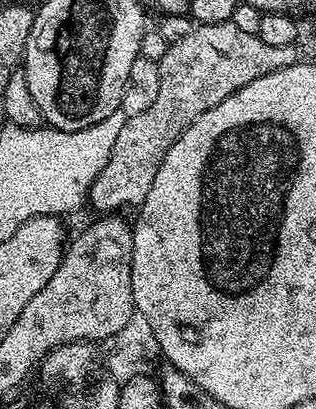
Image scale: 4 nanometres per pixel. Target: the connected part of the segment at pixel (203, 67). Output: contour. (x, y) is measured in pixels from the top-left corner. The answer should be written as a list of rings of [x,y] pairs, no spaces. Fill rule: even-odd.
[[[232,21],[190,28],[183,39],[170,44],[167,55],[163,55],[159,62],[159,92],[151,107],[139,111],[139,115],[125,118],[115,139],[111,159],[107,159],[107,167],[99,171],[95,183],[89,188],[88,204],[93,204],[101,215],[125,211],[121,209],[128,205],[140,206],[147,191],[151,191],[151,183],[155,183],[159,163],[163,163],[175,139],[179,139],[203,111],[223,103],[223,99],[247,87],[247,83],[271,75],[271,71],[298,64],[297,51],[297,45],[271,47],[256,34],[241,31]]]

